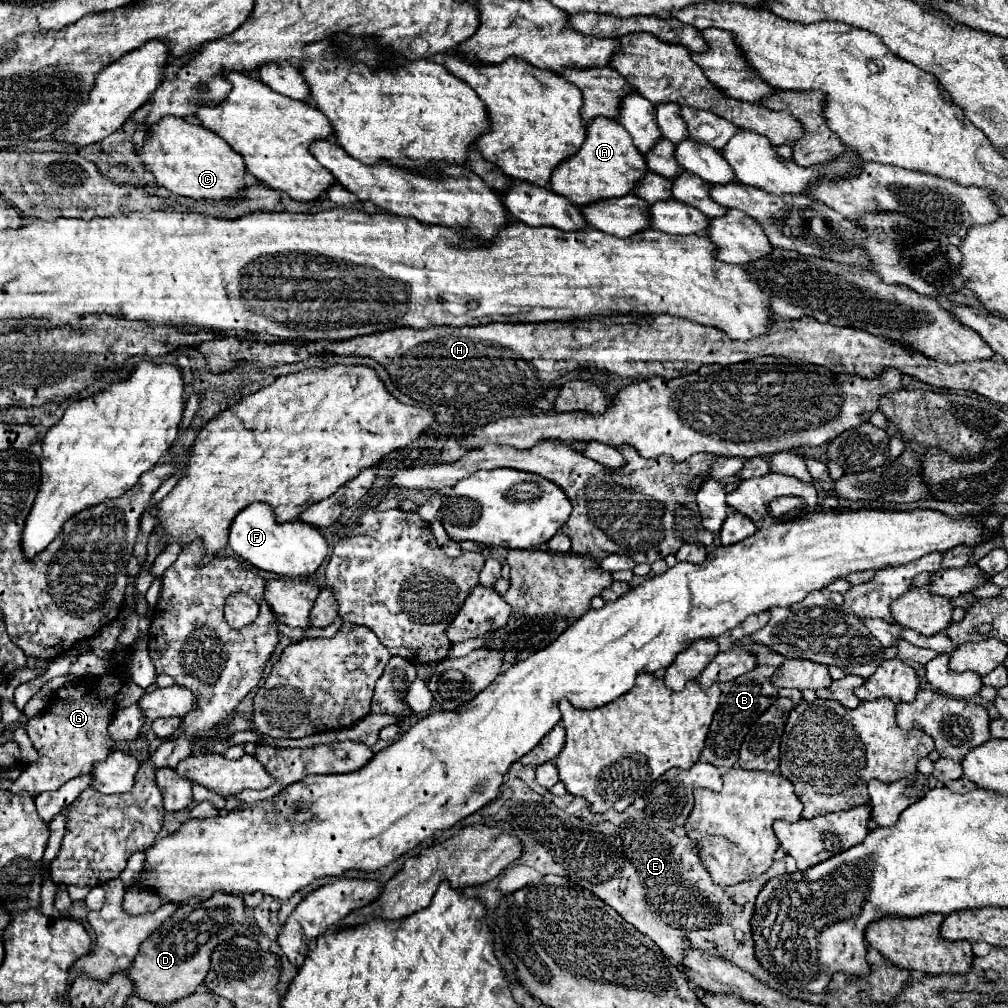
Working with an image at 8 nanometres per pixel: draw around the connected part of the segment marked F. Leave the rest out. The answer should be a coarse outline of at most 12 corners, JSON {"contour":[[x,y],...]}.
{"contour":[[268,503],[236,515],[228,545],[280,577],[308,577],[328,555],[318,529],[276,523]]}

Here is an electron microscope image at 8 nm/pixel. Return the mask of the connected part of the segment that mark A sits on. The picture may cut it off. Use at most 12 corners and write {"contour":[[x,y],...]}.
{"contour":[[588,125],[550,189],[576,207],[634,193],[648,165],[624,127]]}

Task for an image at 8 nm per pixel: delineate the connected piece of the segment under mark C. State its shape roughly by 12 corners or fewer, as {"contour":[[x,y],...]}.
{"contour":[[176,117],[146,129],[142,161],[196,201],[242,199],[244,159]]}

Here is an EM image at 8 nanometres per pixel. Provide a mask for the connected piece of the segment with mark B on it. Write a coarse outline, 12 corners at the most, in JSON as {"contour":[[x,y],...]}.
{"contour":[[752,645],[756,669],[722,685],[702,759],[736,765],[748,727],[778,699],[784,657]]}

